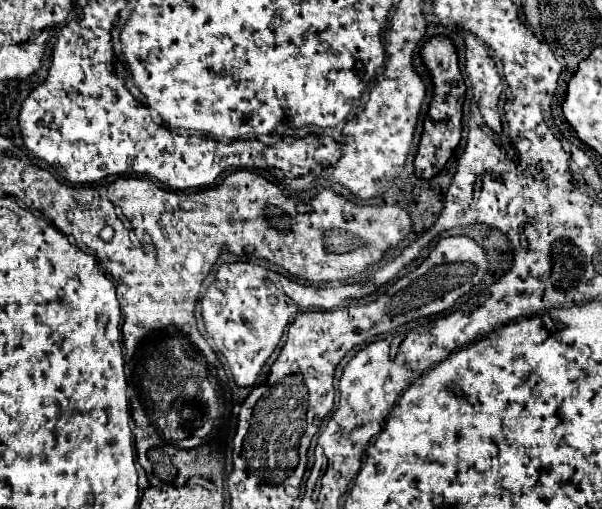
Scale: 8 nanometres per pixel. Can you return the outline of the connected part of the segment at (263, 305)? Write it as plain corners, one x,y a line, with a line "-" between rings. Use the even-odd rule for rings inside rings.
233,262
233,264
219,266
213,284
207,288
207,292
201,298
201,316
203,316
207,334
213,338
217,350
227,358
235,384
253,386
261,368
265,366
267,358
277,348
285,326
291,324
297,318
297,314
301,314
305,310
313,310
313,308
333,310
343,300
345,300
345,284
339,284
335,288
333,286
325,286
325,288
303,286
299,280
293,280
293,278
279,274
275,270
269,270
265,266
251,264
251,262

